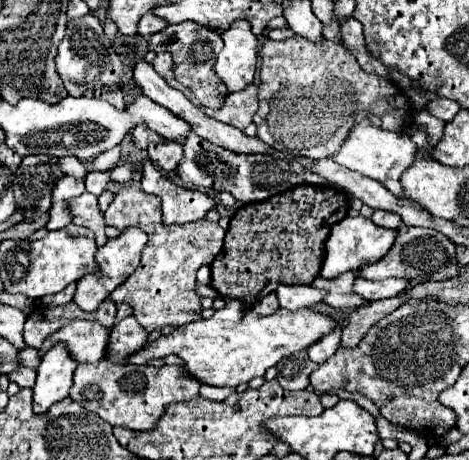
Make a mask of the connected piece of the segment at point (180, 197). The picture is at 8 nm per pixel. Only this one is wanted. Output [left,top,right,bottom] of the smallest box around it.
[142,161,216,225]

